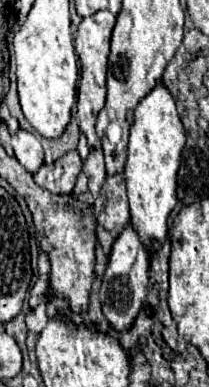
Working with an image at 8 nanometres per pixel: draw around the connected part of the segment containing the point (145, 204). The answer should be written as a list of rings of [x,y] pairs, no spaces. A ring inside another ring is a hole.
[[[164,83],[156,85],[134,109],[134,121],[130,127],[128,161],[124,167],[130,219],[140,235],[144,247],[154,251],[168,233],[168,217],[176,207],[176,175],[180,167],[180,155],[186,141],[186,131],[176,111],[176,101],[168,93]]]

